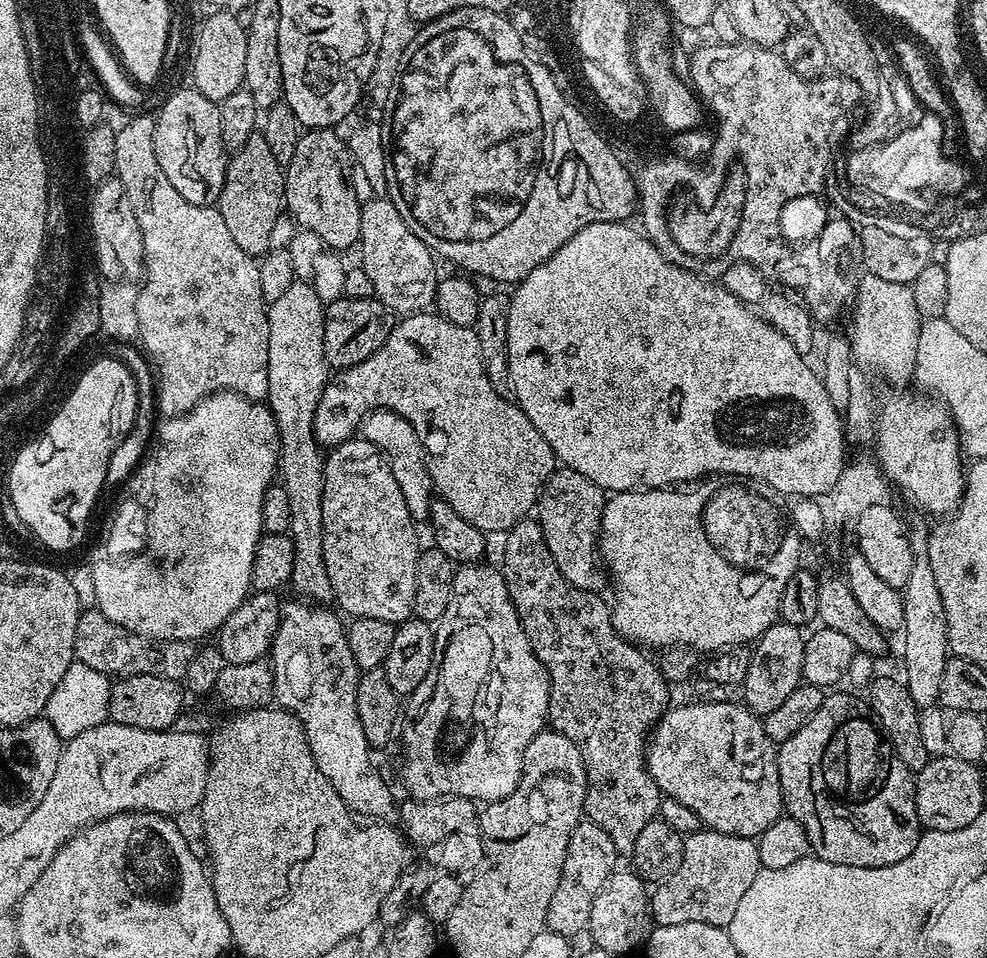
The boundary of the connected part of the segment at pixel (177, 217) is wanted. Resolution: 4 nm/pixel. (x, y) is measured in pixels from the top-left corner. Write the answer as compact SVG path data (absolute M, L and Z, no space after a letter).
M150 115L136 116L129 124L119 126L115 133L114 142L115 160L114 176L122 182L125 187L125 197L130 198L130 206L138 218L138 226L142 234L142 246L144 247L144 275L136 293L136 312L138 320L138 340L144 343L144 348L148 351L148 356L152 359L152 364L156 367L156 376L160 379L160 408L165 413L165 417L183 416L190 411L199 400L214 392L236 392L247 400L257 402L263 401L268 394L268 308L262 294L262 286L259 285L260 265L253 257L246 254L246 250L238 250L238 245L234 243L230 230L226 230L226 222L222 222L222 214L219 207L209 206L203 208L194 202L186 202L178 190L166 178L166 173L162 166L158 166L158 154L154 150L154 134L156 133L156 121Z

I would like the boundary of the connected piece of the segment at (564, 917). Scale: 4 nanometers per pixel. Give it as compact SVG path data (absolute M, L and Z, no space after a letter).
M581 819L570 834L558 890L554 890L550 898L550 906L544 919L547 931L571 938L587 929L594 898L600 893L604 883L612 877L617 867L616 859L618 853L614 842L610 842L610 834L606 834L602 826L593 824L591 820Z

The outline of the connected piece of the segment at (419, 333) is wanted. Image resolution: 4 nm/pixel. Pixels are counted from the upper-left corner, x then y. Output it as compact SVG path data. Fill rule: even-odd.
M432 310L413 312L416 313L401 324L389 327L386 342L370 358L337 371L325 384L314 414L314 438L321 449L331 450L342 441L353 439L370 413L383 410L398 414L414 426L414 434L422 442L428 457L428 474L439 499L450 502L480 532L507 533L535 509L545 480L558 467L557 458L522 409L494 394L494 386L490 386L482 366L475 327L458 326Z

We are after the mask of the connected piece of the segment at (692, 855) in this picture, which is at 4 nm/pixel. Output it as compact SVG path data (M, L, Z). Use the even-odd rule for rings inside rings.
M701 830L683 837L683 842L681 864L655 885L656 893L651 893L651 923L662 927L690 922L727 926L732 920L732 911L736 909L740 896L762 871L756 840L747 836Z

